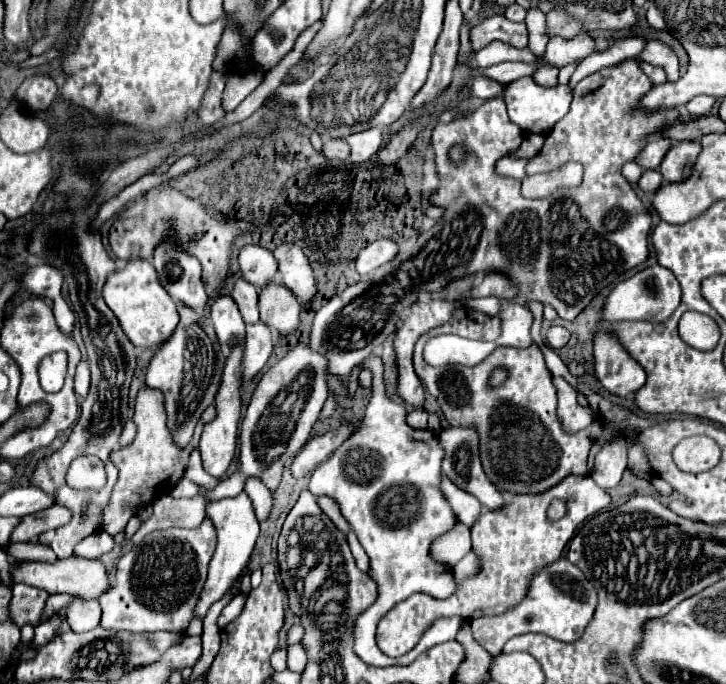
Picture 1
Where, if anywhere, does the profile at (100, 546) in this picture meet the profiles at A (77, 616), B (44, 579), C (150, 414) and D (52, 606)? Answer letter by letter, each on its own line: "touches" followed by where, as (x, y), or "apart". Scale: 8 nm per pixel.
A: apart
B: touches (87, 558)
C: touches (106, 532)
D: apart

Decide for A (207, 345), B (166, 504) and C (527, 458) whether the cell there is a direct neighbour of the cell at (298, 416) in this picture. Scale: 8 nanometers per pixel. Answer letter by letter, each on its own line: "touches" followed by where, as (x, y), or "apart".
A: apart
B: touches (204, 497)
C: apart

